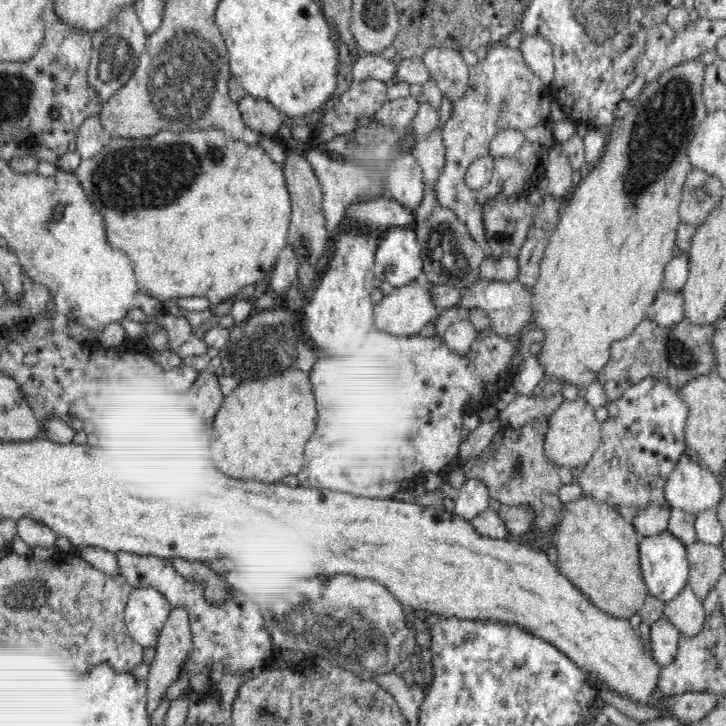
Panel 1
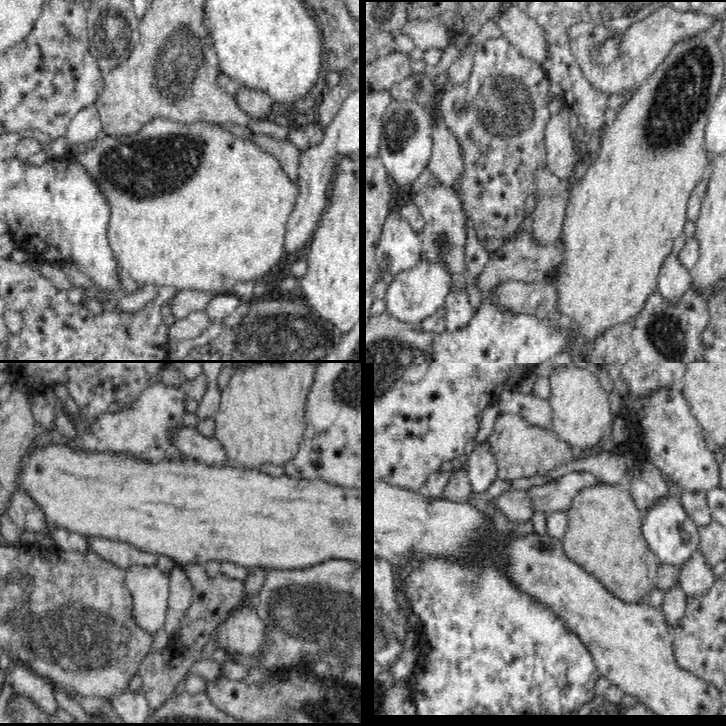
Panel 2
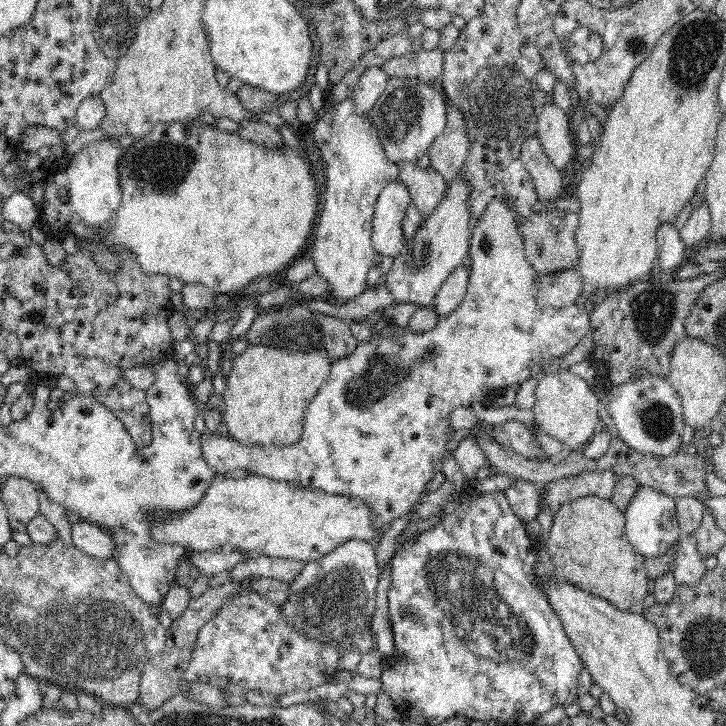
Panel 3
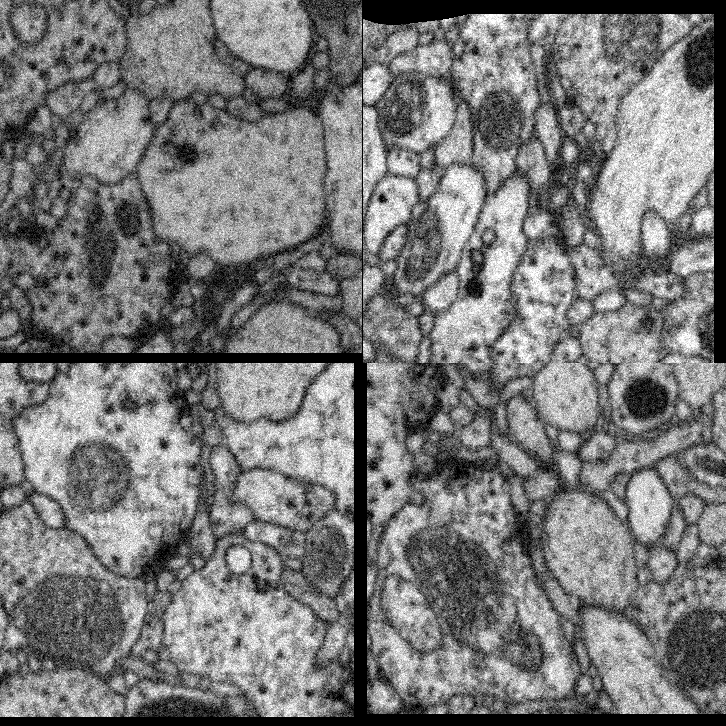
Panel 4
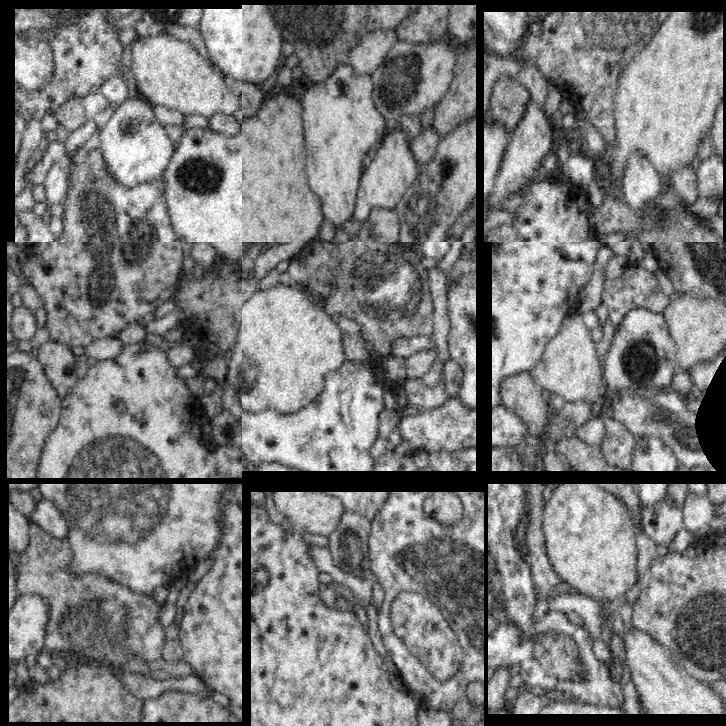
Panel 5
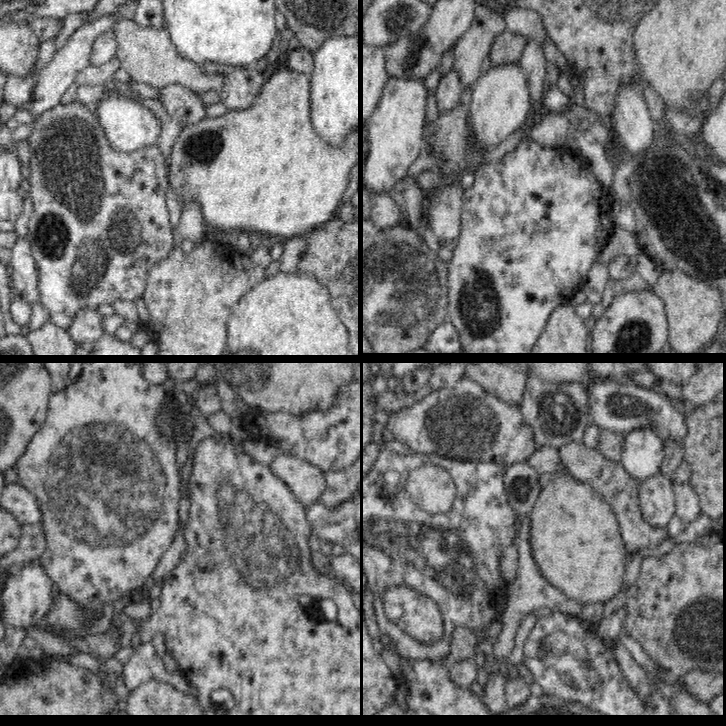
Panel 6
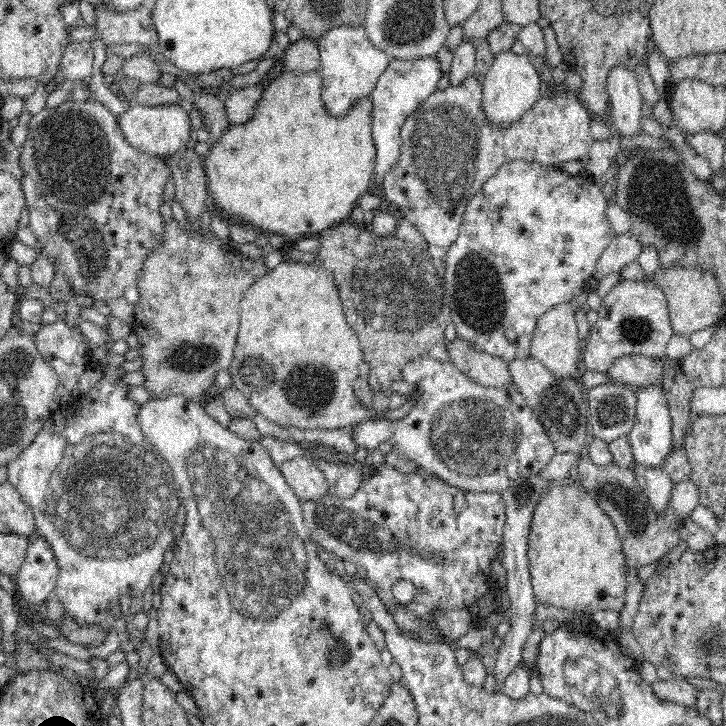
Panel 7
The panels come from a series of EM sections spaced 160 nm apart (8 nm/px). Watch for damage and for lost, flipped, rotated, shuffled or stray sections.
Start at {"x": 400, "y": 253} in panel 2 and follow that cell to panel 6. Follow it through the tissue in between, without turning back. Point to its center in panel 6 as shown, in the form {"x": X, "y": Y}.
{"x": 395, "y": 134}

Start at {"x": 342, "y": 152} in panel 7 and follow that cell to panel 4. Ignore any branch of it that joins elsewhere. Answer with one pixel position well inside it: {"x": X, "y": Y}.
{"x": 242, "y": 192}

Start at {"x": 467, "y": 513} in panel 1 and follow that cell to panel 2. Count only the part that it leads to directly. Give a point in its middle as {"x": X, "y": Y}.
{"x": 482, "y": 471}

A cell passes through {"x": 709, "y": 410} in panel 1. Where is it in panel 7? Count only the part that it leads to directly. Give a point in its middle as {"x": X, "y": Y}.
{"x": 694, "y": 300}

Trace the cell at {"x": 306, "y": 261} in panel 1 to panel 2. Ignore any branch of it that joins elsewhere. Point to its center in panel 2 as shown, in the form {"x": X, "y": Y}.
{"x": 287, "y": 154}

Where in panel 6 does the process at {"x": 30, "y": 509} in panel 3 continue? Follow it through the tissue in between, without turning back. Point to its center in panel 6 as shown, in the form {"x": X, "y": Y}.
{"x": 4, "y": 399}

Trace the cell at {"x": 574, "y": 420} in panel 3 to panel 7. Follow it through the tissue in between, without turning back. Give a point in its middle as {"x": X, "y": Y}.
{"x": 555, "y": 343}

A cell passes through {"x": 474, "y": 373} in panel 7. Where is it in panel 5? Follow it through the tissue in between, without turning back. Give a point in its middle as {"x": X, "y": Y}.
{"x": 519, "y": 393}

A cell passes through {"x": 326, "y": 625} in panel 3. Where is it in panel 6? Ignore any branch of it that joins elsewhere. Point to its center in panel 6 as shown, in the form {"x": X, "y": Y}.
{"x": 341, "y": 484}

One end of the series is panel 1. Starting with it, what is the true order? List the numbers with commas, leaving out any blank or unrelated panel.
1, 2, 3, 4, 5, 6, 7

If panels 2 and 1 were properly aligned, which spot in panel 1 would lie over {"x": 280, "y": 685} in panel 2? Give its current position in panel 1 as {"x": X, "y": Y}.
{"x": 282, "y": 688}

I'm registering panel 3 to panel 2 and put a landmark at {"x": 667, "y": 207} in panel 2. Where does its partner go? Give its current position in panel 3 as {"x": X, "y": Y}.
{"x": 664, "y": 205}

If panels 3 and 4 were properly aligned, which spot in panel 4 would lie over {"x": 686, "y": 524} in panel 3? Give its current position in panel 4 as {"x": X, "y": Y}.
{"x": 685, "y": 526}

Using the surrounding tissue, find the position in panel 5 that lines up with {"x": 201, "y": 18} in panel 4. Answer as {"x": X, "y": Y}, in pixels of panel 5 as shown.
{"x": 201, "y": 43}

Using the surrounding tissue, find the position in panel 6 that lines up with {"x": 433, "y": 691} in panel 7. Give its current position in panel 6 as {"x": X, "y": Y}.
{"x": 430, "y": 680}

